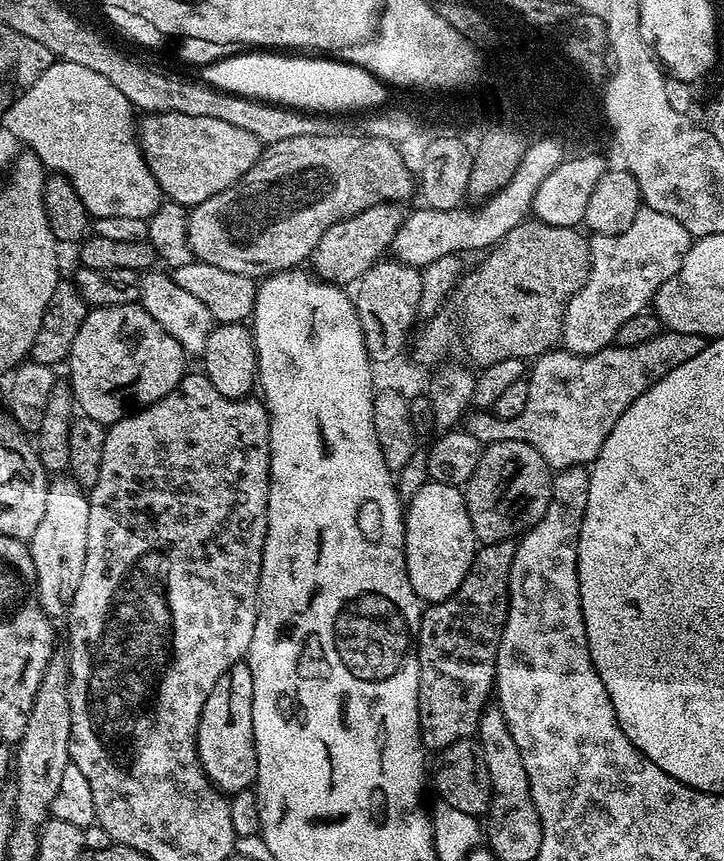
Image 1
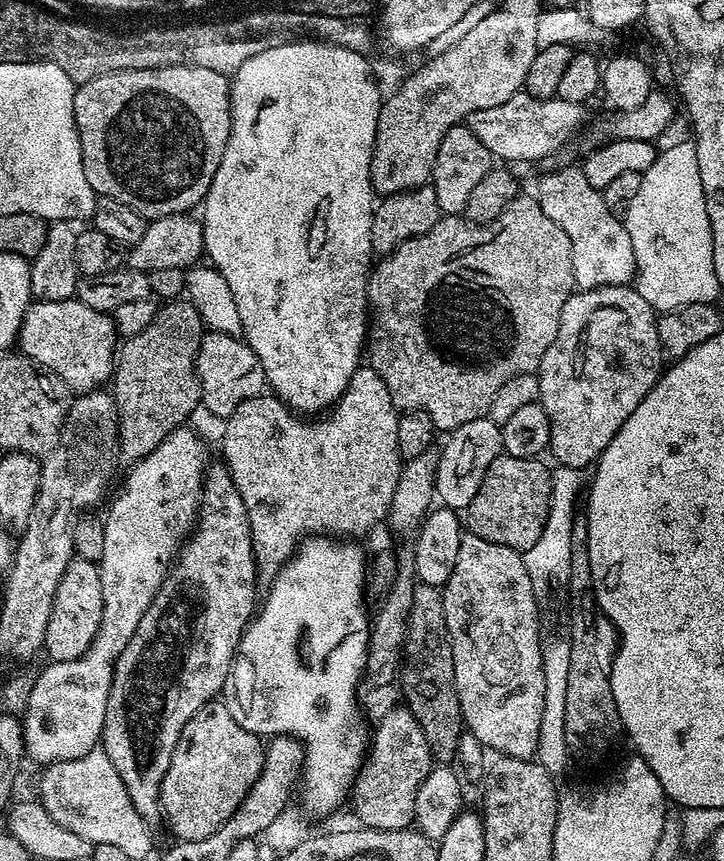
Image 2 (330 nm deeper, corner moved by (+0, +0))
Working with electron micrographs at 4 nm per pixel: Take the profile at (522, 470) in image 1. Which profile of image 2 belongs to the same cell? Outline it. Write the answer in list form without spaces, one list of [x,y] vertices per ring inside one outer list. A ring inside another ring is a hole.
[[[507,454],[494,458],[490,470],[486,470],[486,478],[482,478],[482,486],[478,486],[478,494],[474,494],[474,502],[466,509],[467,531],[478,534],[478,538],[486,538],[486,542],[510,546],[510,550],[521,554],[530,550],[530,546],[542,538],[550,514],[552,473],[544,462],[540,458],[527,460]]]

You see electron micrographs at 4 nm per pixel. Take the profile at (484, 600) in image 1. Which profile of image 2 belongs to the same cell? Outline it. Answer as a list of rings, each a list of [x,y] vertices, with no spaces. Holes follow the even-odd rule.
[[[397,706],[390,710],[381,720],[375,721],[376,733],[371,733],[370,747],[364,757],[364,765],[360,768],[356,782],[350,793],[350,805],[356,811],[359,823],[365,828],[377,828],[383,832],[412,828],[416,815],[414,801],[418,799],[418,786],[426,782],[426,774],[430,774],[434,767],[432,751],[426,742],[426,734],[422,734],[422,726],[407,706]]]

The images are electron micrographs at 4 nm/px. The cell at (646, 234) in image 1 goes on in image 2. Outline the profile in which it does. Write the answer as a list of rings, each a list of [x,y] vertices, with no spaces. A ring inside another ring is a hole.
[[[579,167],[560,168],[542,177],[538,199],[542,210],[546,210],[547,216],[557,226],[562,226],[566,238],[570,238],[577,289],[606,288],[619,284],[628,286],[633,283],[636,275],[634,249],[624,221],[606,206],[601,189],[586,182],[583,170]]]

